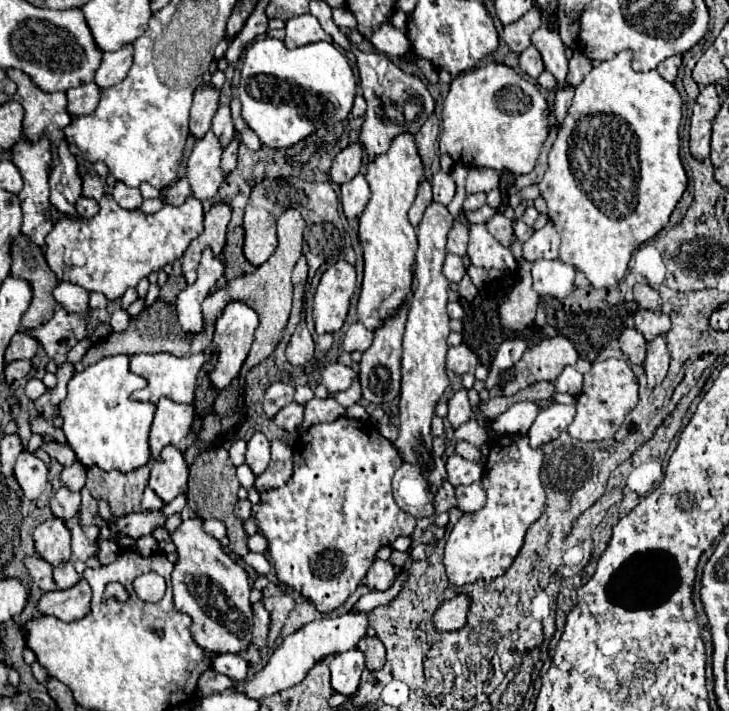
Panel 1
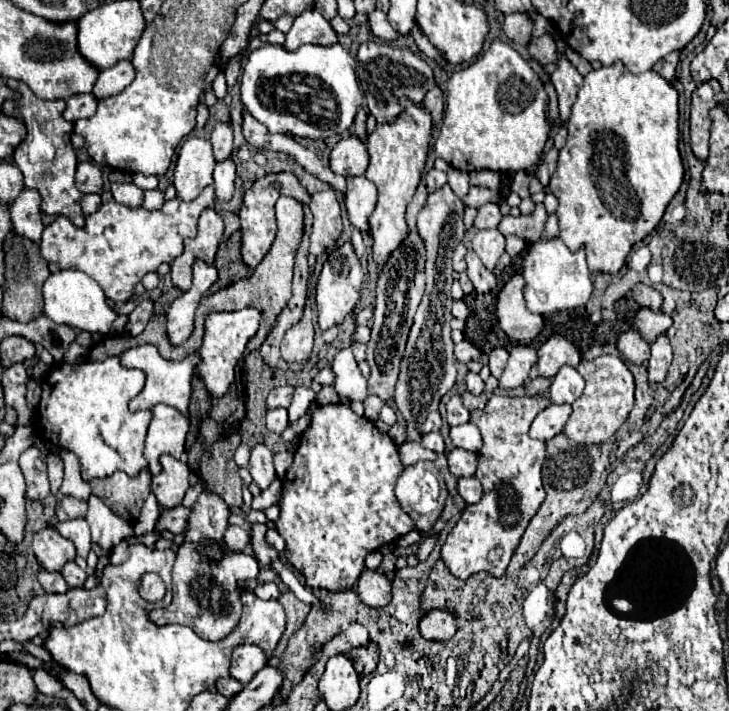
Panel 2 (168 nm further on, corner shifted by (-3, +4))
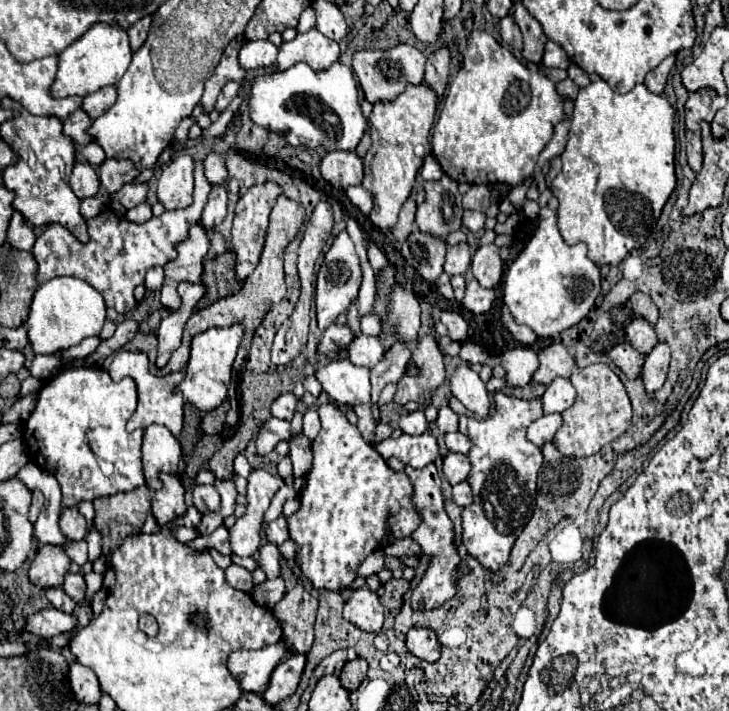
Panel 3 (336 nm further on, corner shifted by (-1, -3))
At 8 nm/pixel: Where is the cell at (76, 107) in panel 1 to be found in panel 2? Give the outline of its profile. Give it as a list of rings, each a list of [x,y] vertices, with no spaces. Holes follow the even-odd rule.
[[[89,92],[89,94],[75,94],[67,100],[67,108],[63,112],[63,118],[69,122],[81,120],[81,118],[89,118],[97,112],[97,98]]]

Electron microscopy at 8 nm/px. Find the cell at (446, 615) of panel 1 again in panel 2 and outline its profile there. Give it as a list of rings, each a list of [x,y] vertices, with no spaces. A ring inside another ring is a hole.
[[[429,610],[423,618],[421,618],[421,636],[425,636],[427,640],[449,640],[455,636],[457,632],[457,620],[455,614],[449,610]]]

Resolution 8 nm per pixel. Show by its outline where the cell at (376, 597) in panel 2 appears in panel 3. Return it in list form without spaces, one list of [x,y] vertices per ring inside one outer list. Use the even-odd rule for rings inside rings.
[[[361,587],[355,589],[351,599],[345,603],[343,617],[361,631],[379,633],[383,627],[383,605],[379,603],[377,593]]]

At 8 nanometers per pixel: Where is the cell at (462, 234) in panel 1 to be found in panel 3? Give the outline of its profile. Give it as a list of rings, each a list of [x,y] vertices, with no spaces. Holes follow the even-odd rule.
[[[471,279],[467,283],[467,291],[463,297],[463,307],[469,309],[471,313],[487,313],[493,307],[495,293],[493,289],[483,289],[479,287],[477,279]]]

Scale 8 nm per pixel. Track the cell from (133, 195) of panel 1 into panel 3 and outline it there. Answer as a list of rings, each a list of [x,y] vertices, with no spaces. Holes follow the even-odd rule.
[[[127,183],[123,185],[117,193],[115,193],[115,199],[125,207],[125,209],[133,209],[135,205],[143,203],[145,201],[145,195],[147,195],[147,183]]]

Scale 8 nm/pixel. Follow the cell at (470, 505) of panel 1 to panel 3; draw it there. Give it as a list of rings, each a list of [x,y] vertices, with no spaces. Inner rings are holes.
[[[467,481],[453,485],[453,501],[455,501],[459,507],[467,507],[467,505],[471,505],[473,495],[471,495],[471,487],[469,487]]]

